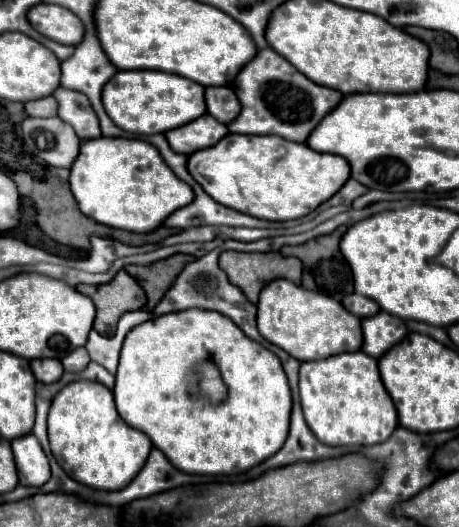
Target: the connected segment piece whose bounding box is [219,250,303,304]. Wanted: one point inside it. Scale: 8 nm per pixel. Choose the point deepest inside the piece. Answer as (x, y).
(244, 269)

